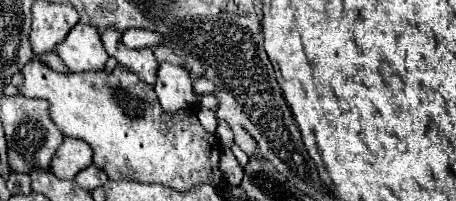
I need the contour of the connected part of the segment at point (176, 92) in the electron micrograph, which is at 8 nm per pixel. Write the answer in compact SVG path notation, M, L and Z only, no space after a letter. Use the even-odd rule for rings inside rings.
M162 62L158 66L158 80L156 80L156 94L164 112L178 112L178 110L192 110L196 108L196 94L192 88L190 74L184 66L174 66Z

